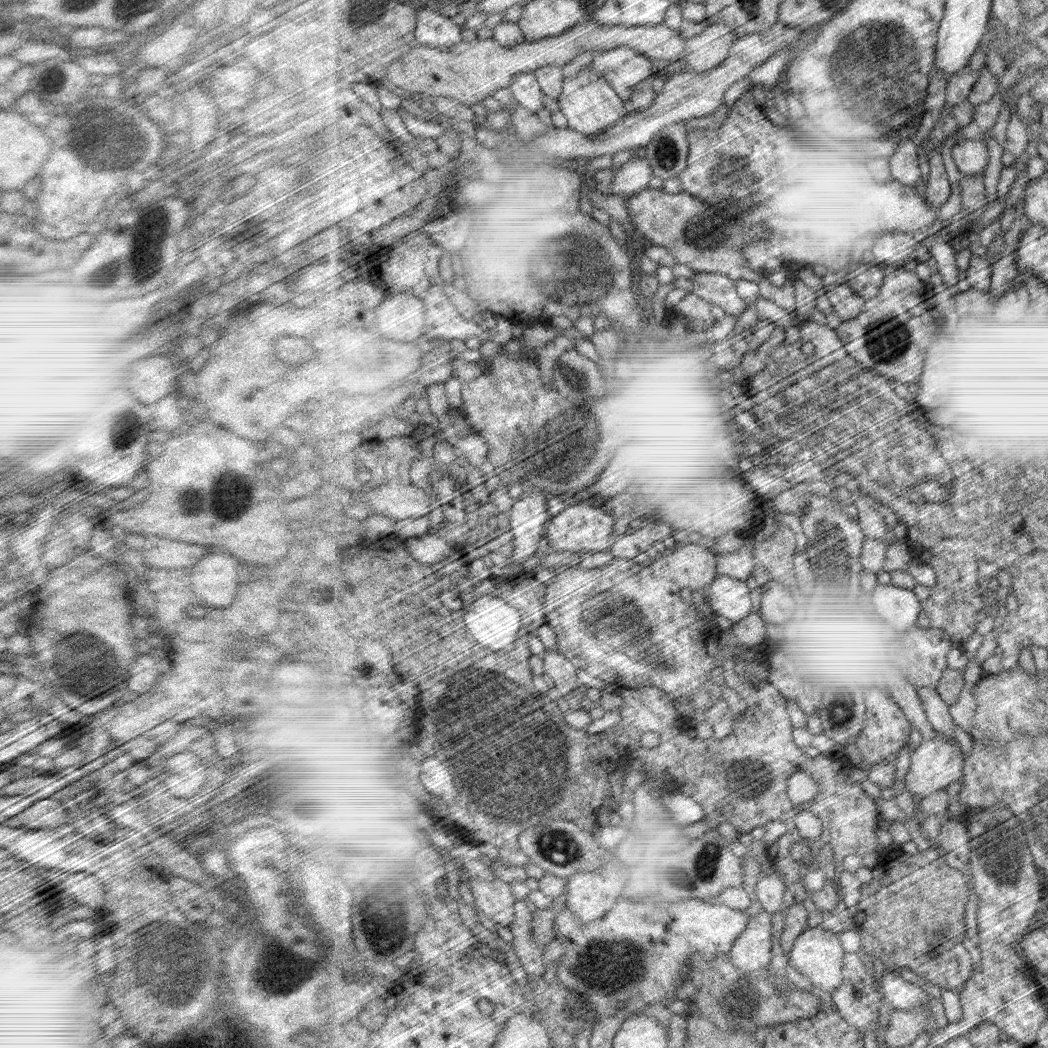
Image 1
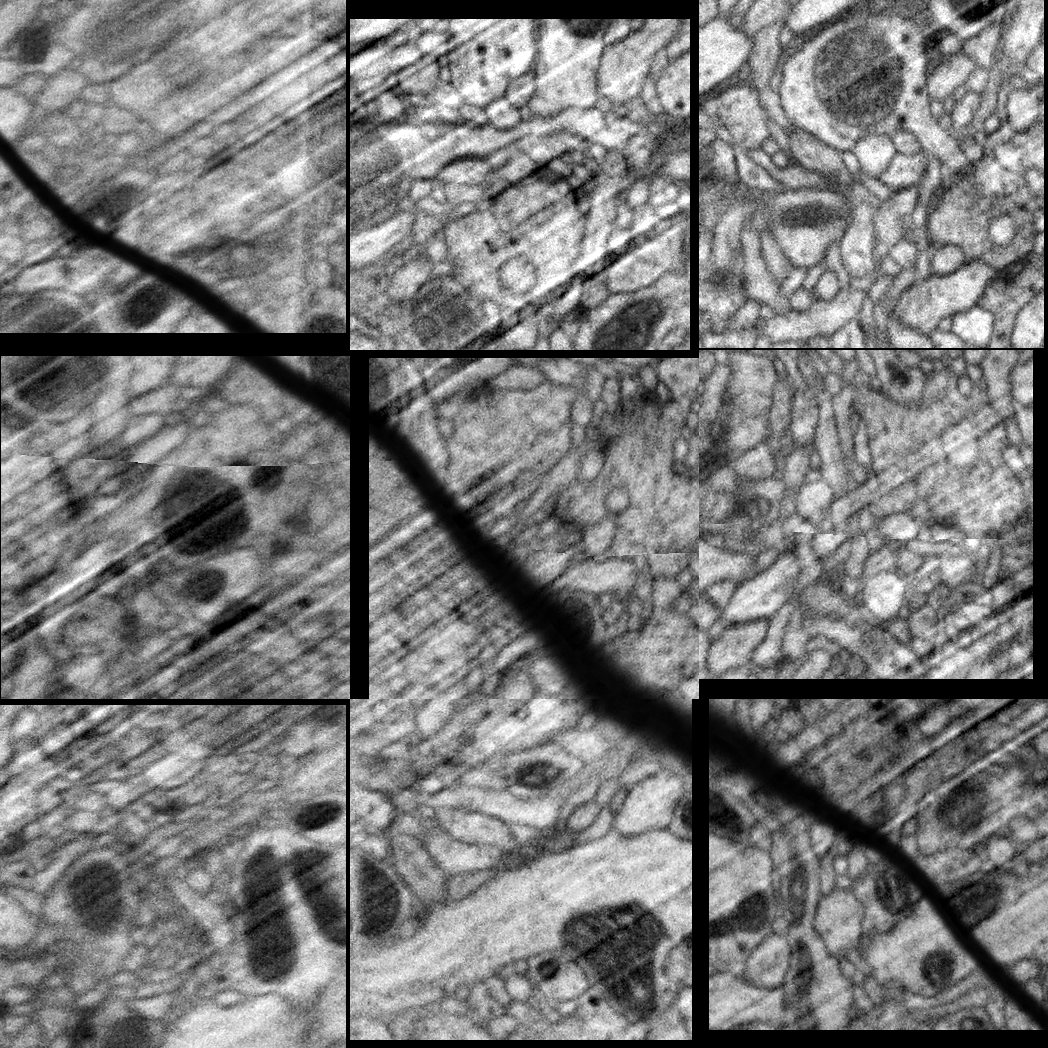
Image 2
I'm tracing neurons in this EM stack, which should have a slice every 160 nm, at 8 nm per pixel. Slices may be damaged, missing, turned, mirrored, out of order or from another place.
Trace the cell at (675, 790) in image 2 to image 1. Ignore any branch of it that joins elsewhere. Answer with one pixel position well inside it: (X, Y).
(591, 896)

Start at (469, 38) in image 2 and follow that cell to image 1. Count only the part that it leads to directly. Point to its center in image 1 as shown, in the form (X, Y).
(549, 15)

